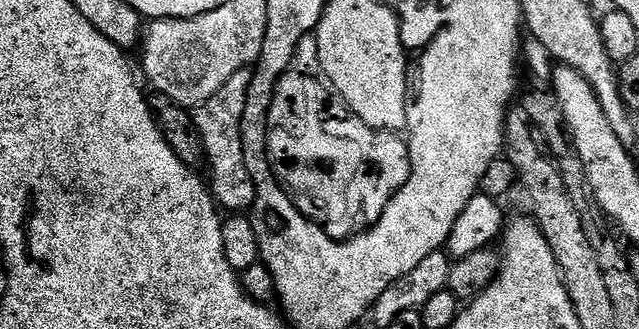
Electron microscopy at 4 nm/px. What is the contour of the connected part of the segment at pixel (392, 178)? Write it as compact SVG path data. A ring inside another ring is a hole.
M307 34L299 40L298 49L274 88L274 97L266 115L266 150L270 153L274 177L286 189L294 205L310 221L318 224L318 232L322 232L330 244L346 248L346 244L354 244L354 240L362 240L362 236L370 240L374 221L408 180L410 149L401 135L383 132L381 128L369 128L332 91L329 83L319 75L321 70L317 35Z

